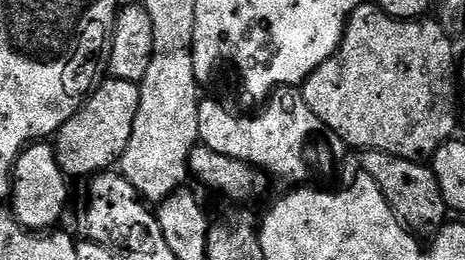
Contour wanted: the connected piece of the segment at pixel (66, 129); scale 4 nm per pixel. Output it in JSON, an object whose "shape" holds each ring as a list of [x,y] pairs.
{"shape":[[[111,77],[105,79],[105,83],[101,82],[89,94],[74,117],[70,117],[70,121],[66,121],[66,125],[62,125],[54,136],[56,160],[69,177],[91,177],[115,168],[126,145],[130,145],[130,133],[134,133],[134,117],[138,117],[140,84]]]}

